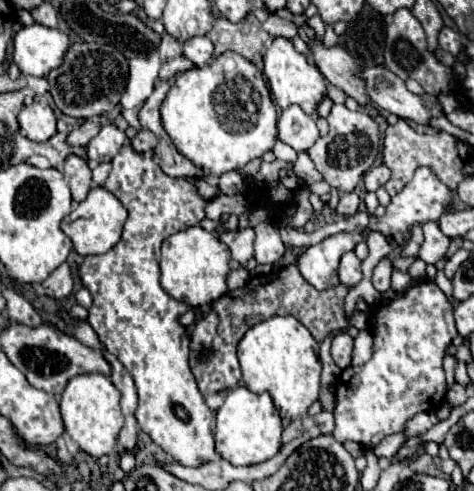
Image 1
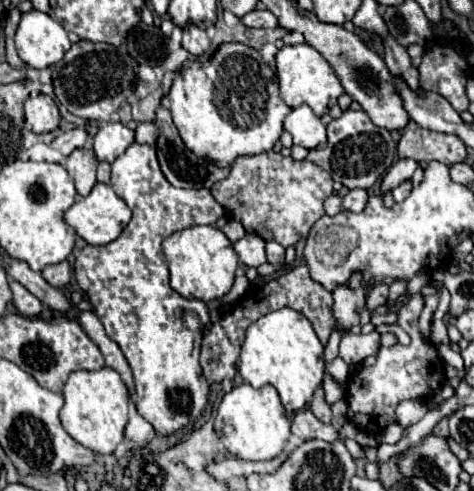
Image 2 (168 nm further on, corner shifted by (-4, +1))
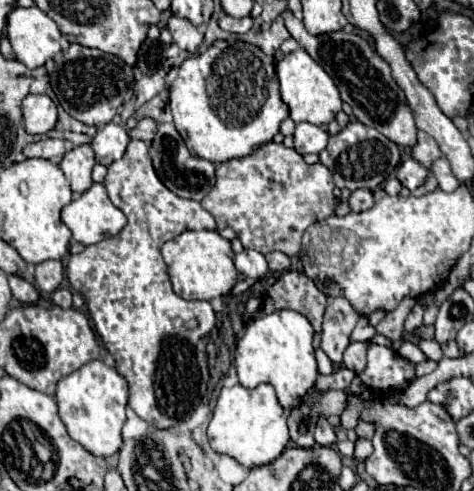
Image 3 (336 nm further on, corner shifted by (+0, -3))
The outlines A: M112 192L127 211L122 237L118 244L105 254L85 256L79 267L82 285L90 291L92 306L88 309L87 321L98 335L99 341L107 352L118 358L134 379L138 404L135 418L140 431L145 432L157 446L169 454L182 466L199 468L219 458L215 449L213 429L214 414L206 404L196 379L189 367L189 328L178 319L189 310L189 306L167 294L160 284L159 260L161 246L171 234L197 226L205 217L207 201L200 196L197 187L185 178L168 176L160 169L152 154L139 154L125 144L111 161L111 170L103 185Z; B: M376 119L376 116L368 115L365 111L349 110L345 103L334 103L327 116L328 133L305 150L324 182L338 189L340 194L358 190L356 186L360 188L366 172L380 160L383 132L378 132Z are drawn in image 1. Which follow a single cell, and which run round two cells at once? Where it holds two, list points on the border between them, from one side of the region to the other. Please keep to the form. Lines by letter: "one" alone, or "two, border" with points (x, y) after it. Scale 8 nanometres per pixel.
A: one
B: one

